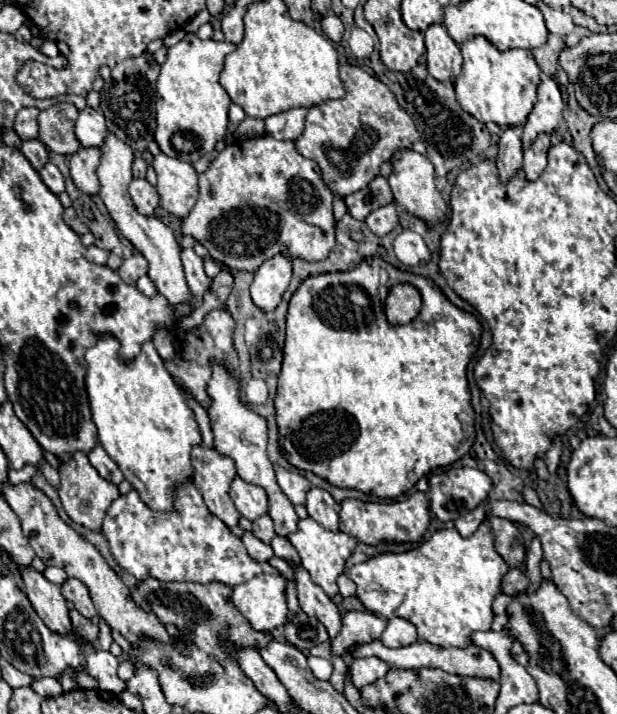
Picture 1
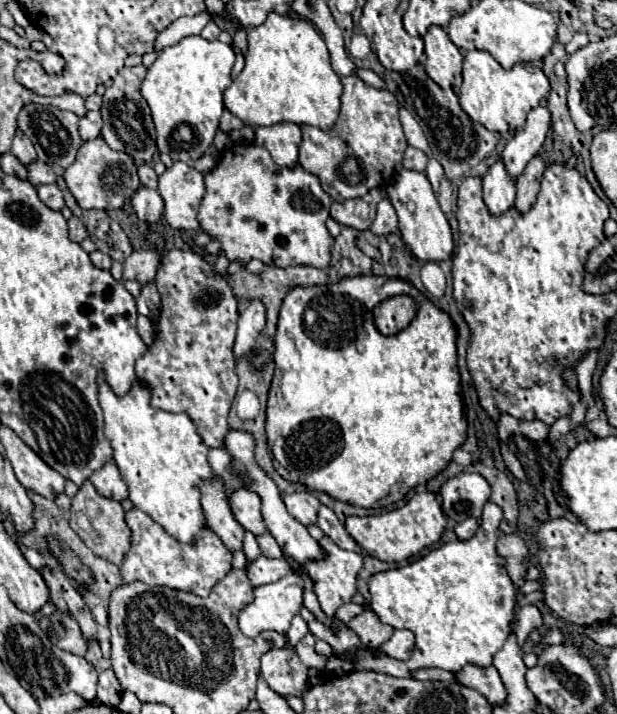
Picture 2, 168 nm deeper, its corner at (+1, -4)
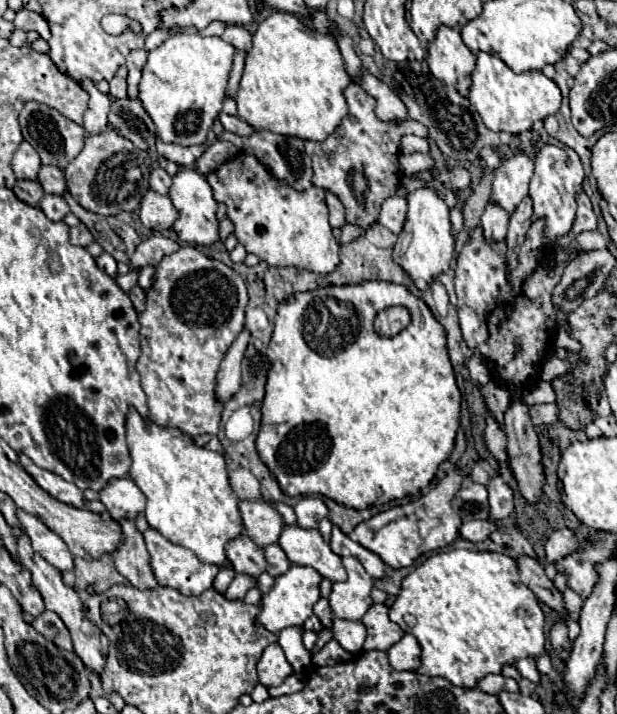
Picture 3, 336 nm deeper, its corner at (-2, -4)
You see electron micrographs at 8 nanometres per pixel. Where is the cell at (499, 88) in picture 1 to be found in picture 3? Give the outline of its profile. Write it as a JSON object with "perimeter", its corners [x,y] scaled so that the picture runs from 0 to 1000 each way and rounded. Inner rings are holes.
{"perimeter":[[[775,74],[771,99],[765,105],[762,122],[762,144],[778,158],[784,175],[797,183],[823,183],[823,186],[849,186],[862,181],[865,169],[882,169],[888,161],[898,161],[908,153],[908,125],[904,119],[888,111],[878,99],[856,99],[856,102],[833,102],[810,80],[794,74]]]}

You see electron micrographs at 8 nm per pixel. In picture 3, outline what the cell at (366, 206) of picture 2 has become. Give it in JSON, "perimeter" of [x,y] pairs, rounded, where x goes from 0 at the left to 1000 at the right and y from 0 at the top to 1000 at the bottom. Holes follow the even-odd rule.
{"perimeter":[[[528,270],[525,282],[528,282],[532,296],[535,296],[535,315],[538,318],[558,318],[561,315],[561,310],[558,310],[558,290],[548,282],[548,276],[541,270]]]}

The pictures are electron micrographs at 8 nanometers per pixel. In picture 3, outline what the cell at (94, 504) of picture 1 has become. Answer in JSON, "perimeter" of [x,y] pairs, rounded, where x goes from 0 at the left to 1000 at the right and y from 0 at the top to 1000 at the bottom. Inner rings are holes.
{"perimeter":[[[194,730],[198,744],[204,744],[204,761],[198,761],[198,772],[185,777],[188,797],[211,814],[211,819],[237,828],[256,822],[250,800],[243,794],[243,775],[233,763],[233,752],[211,730]]]}

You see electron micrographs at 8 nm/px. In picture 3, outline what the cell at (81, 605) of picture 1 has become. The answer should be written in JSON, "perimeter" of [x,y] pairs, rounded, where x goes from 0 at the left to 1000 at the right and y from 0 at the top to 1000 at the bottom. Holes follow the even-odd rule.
{"perimeter":[[[32,749],[29,752],[29,775],[32,775],[36,791],[52,803],[52,819],[68,833],[75,853],[78,856],[88,856],[104,870],[107,881],[113,884],[113,892],[117,892],[117,901],[120,901],[120,915],[133,923],[133,929],[139,931],[139,937],[146,937],[156,945],[165,945],[169,917],[162,915],[162,881],[136,864],[133,842],[130,842],[126,831],[100,814],[100,803],[88,791],[81,791],[75,783],[68,783],[65,775],[58,775],[52,769],[52,761],[49,761],[49,752],[45,749]]]}

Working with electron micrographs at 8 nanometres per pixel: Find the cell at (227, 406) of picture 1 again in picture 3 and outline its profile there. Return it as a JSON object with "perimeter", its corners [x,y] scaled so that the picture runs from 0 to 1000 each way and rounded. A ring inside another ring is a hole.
{"perimeter":[[[464,735],[451,761],[476,791],[502,791],[515,803],[522,803],[522,808],[541,817],[561,811],[554,783],[541,777],[541,772],[522,755],[515,741],[489,741],[483,735],[476,738]]]}

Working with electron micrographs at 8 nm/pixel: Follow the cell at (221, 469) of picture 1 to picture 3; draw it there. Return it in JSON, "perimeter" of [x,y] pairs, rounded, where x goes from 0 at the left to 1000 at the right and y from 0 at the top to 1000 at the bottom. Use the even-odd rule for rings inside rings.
{"perimeter":[[[402,752],[379,755],[379,761],[373,761],[366,772],[370,772],[370,783],[382,803],[395,803],[408,811],[418,811],[421,803],[428,803],[434,794],[428,783],[428,772],[418,769],[418,763]]]}

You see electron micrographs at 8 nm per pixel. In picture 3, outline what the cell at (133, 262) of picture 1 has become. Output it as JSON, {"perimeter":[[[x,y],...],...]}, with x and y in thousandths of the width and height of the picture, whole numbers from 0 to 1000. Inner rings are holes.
{"perimeter":[[[246,329],[246,332],[240,332],[237,338],[230,338],[220,346],[217,357],[211,360],[211,368],[220,377],[230,377],[237,371],[253,374],[266,357],[276,357],[276,354],[282,354],[288,349],[292,349],[292,343],[285,338],[279,338],[279,335],[266,332],[266,329]]]}

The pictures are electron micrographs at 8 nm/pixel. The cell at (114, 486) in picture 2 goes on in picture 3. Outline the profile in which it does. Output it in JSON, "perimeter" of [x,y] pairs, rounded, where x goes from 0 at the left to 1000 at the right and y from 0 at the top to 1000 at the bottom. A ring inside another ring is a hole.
{"perimeter":[[[185,671],[175,676],[172,685],[162,688],[162,699],[169,702],[182,727],[207,727],[220,730],[220,724],[233,716],[237,696],[220,682],[214,671]]]}

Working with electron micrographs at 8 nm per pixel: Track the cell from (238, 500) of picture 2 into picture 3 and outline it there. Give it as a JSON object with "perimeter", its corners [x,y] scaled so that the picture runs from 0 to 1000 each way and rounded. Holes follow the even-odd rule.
{"perimeter":[[[389,702],[389,718],[402,752],[418,763],[431,766],[451,761],[457,746],[457,721],[431,702]]]}

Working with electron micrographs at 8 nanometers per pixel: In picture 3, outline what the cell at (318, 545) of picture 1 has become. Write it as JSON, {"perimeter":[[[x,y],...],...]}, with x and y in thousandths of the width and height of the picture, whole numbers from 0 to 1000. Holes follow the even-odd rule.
{"perimeter":[[[554,783],[564,811],[558,817],[541,817],[535,831],[535,850],[545,867],[564,867],[564,870],[587,870],[587,861],[603,847],[600,828],[606,822],[606,814],[600,805],[593,805],[590,794],[580,789],[580,783]]]}

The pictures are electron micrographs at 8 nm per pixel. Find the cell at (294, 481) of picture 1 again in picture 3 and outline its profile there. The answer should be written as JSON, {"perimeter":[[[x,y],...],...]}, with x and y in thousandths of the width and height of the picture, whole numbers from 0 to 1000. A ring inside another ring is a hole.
{"perimeter":[[[493,696],[480,710],[480,730],[489,741],[515,741],[515,732],[532,721],[532,710],[519,696]]]}

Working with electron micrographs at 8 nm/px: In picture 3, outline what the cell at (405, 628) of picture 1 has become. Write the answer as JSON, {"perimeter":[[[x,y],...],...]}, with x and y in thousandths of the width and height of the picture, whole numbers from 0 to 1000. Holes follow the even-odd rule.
{"perimeter":[[[658,887],[642,903],[629,909],[629,923],[632,923],[632,931],[645,940],[674,940],[684,929],[681,915],[684,915],[684,906],[677,895]]]}

